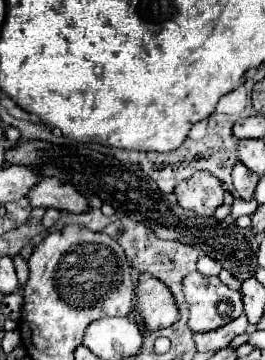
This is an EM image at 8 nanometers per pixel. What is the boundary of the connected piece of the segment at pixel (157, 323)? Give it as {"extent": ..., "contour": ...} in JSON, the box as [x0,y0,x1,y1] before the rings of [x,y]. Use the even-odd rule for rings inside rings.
{"extent":[130,274,180,332],"contour":[[[142,274],[138,278],[136,300],[130,316],[136,314],[142,316],[142,324],[148,332],[168,328],[176,322],[176,318],[180,318],[170,290],[158,282],[158,278],[150,278],[150,274]]]}

